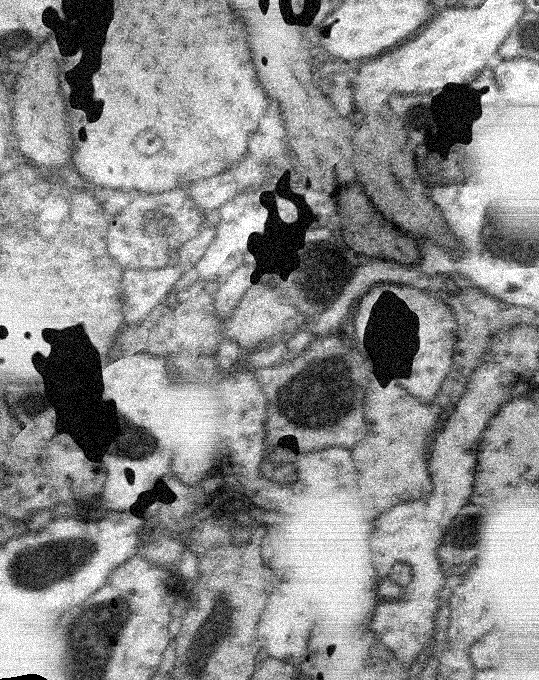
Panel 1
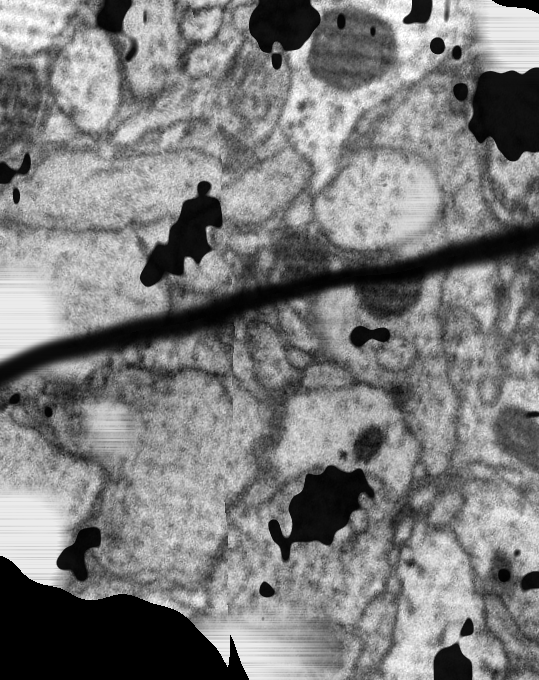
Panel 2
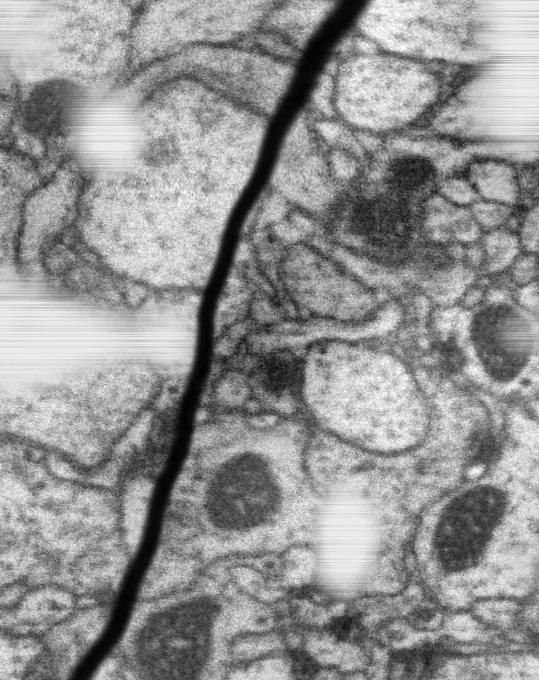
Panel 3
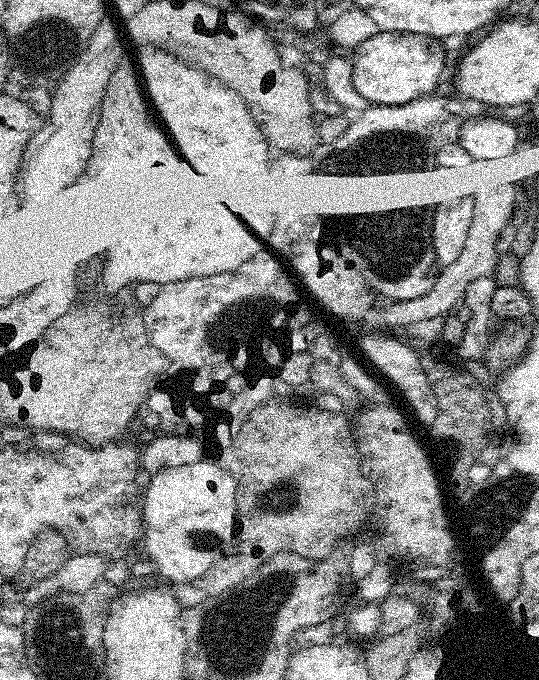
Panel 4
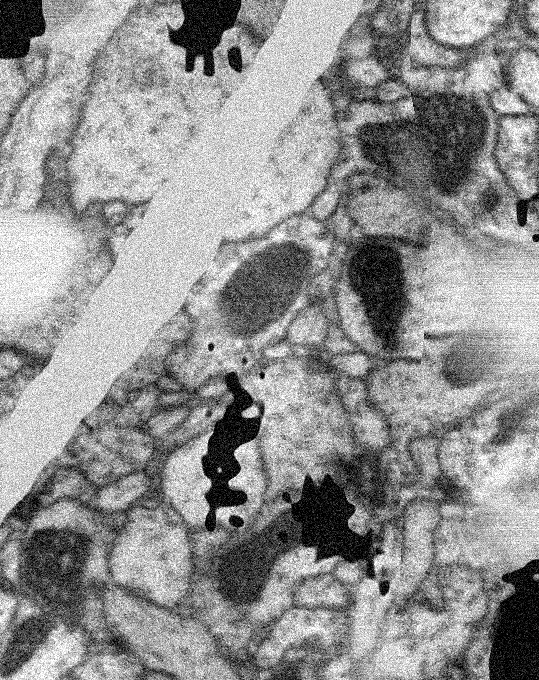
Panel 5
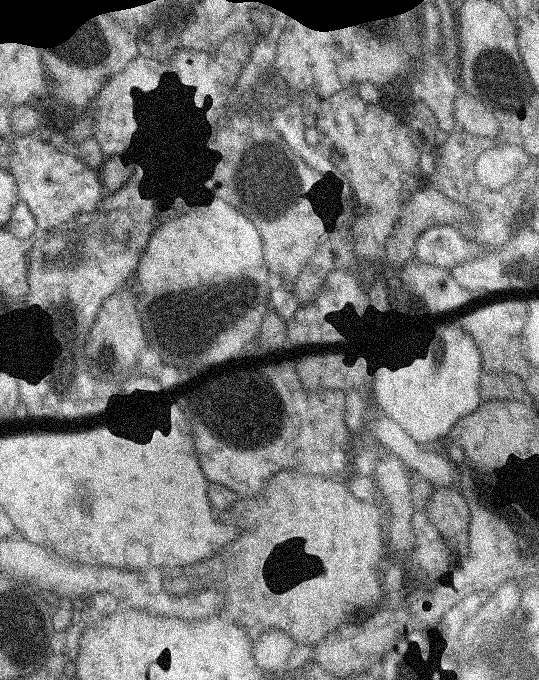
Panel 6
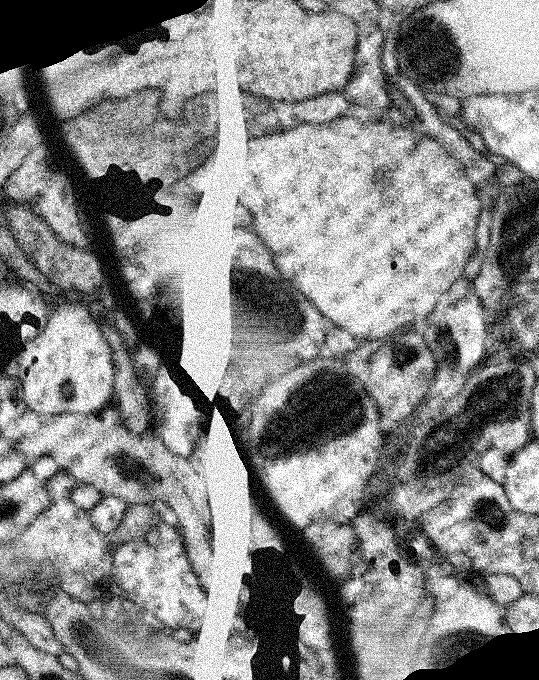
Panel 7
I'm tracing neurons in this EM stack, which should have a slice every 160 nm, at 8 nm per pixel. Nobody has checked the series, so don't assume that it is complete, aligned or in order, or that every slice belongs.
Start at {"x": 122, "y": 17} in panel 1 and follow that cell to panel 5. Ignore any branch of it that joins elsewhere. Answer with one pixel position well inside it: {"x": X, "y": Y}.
{"x": 186, "y": 105}

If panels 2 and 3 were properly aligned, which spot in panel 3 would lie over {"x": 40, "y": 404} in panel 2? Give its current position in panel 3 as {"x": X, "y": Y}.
{"x": 58, "y": 213}

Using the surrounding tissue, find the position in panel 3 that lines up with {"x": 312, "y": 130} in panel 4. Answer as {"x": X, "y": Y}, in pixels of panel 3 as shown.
{"x": 303, "y": 158}

